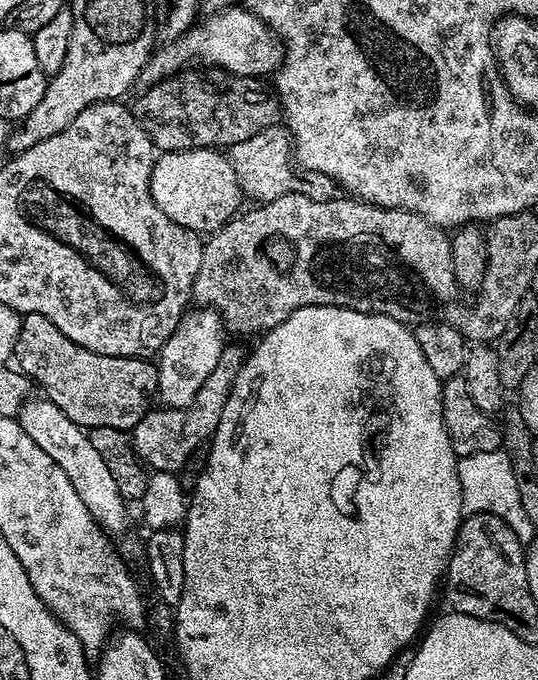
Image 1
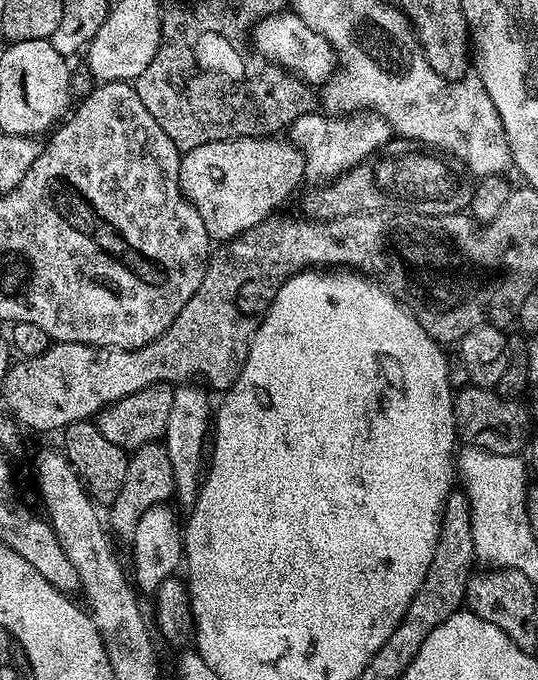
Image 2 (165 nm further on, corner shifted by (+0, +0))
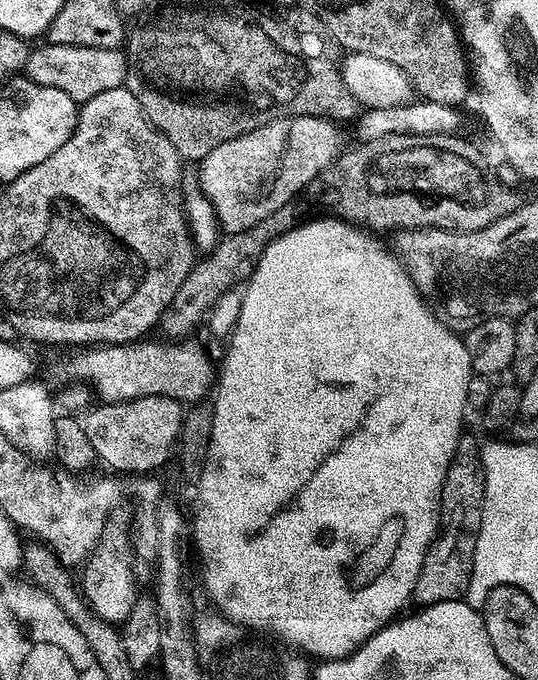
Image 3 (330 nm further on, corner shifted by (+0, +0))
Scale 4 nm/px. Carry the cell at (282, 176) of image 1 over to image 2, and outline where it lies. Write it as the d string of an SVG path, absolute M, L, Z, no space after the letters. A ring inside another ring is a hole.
M319 111L307 112L294 121L290 129L291 143L304 155L304 166L311 179L313 176L319 182L331 182L344 172L365 163L369 159L367 156L374 155L388 139L393 139L392 127L375 114L352 114L345 118L340 114Z

